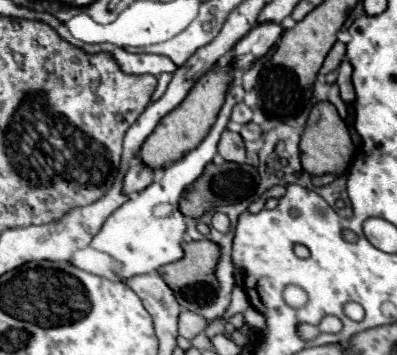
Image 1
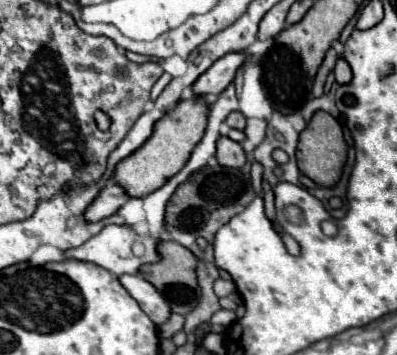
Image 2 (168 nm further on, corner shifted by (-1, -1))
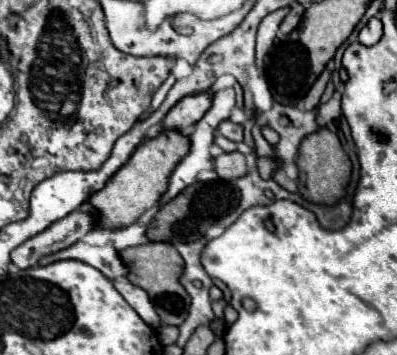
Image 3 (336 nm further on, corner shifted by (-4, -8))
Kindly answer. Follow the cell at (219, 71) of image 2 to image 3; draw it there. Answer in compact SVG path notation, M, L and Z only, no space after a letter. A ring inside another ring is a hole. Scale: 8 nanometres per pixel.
M208 92L196 94L196 96L186 96L180 100L162 120L162 130L178 130L178 132L188 132L190 126L194 126L204 112L210 108L212 96Z

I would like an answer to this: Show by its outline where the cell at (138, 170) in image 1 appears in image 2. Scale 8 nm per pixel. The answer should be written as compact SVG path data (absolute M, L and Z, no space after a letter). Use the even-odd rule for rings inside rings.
M111 179L105 183L97 201L93 201L93 205L89 205L85 217L87 217L87 221L99 221L103 217L109 217L129 199L131 197L127 195L127 191L115 179Z

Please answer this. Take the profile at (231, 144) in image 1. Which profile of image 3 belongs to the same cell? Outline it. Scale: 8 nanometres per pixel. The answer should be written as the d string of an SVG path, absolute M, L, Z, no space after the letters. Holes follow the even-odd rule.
M224 152L214 160L214 168L222 180L234 180L248 174L246 156L240 152Z

